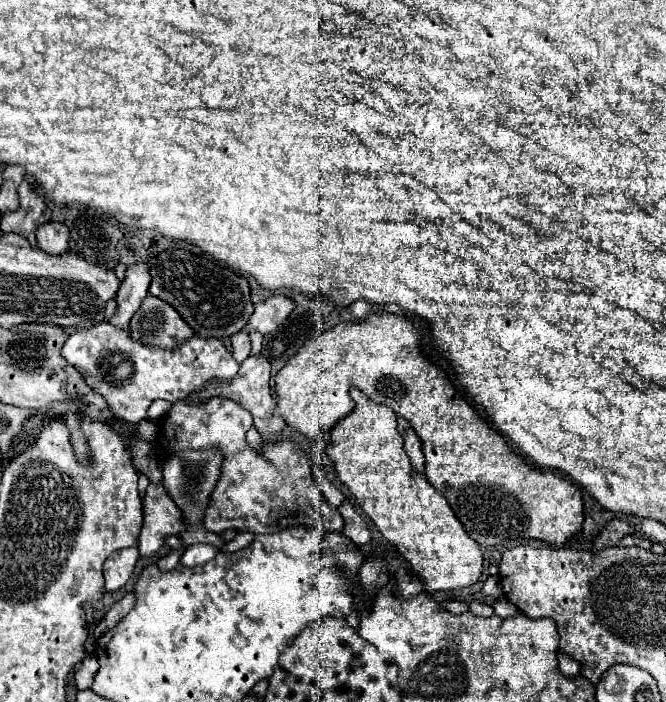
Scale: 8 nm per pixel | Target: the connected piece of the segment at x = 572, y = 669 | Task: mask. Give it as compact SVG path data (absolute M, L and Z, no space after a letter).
M558 656L558 662L560 662L560 672L568 678L574 678L580 674L580 666L574 662L574 660L568 660L566 656Z

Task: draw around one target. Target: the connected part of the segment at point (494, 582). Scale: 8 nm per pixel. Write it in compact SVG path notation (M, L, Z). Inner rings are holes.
M490 576L490 578L484 582L482 594L488 596L490 600L496 600L496 598L502 596L502 588L500 588L500 582L498 582L498 576Z

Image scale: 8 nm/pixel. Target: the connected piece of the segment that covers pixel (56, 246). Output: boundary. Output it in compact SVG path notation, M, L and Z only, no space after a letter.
M46 222L36 230L36 240L44 252L58 256L60 252L68 250L70 232L62 222Z

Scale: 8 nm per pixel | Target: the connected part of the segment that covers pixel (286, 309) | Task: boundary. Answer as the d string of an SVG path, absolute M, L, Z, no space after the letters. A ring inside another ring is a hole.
M284 294L280 296L270 296L264 304L256 304L254 314L248 322L248 328L260 330L262 334L272 332L276 326L280 326L290 312L296 308L296 302Z

